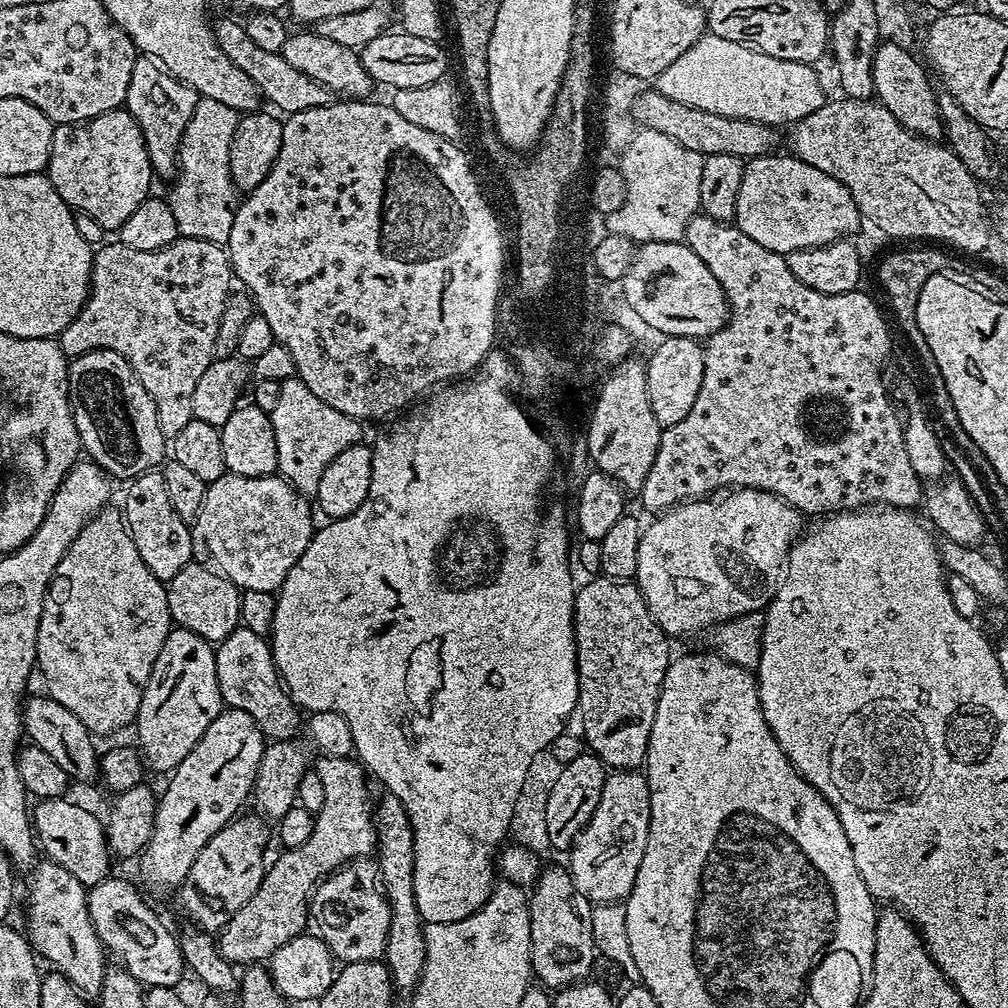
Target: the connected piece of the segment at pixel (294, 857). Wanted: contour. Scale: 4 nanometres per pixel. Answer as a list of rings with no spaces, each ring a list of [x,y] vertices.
[[[321,755],[321,760],[314,764],[314,771],[326,786],[326,799],[322,802],[322,810],[315,813],[316,821],[310,839],[302,842],[302,846],[281,851],[281,856],[265,871],[261,885],[254,896],[230,918],[226,928],[219,933],[218,947],[224,960],[232,966],[248,966],[253,962],[264,962],[271,957],[278,946],[286,946],[290,938],[301,935],[310,924],[310,905],[312,894],[320,881],[332,873],[351,864],[353,860],[368,858],[373,855],[378,844],[378,828],[374,823],[374,804],[368,801],[368,784],[364,781],[366,769],[359,759],[351,755],[344,757]]]

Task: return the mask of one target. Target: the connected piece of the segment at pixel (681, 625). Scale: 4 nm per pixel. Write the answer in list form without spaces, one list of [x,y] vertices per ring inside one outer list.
[[[734,488],[725,491],[723,494],[712,494],[707,498],[693,498],[683,501],[657,515],[652,525],[643,529],[640,545],[638,546],[638,570],[634,577],[634,583],[640,589],[642,598],[658,626],[664,631],[664,635],[669,638],[675,636],[692,636],[695,632],[700,632],[703,628],[709,630],[725,624],[727,620],[734,619],[735,616],[745,616],[751,612],[764,612],[768,604],[776,596],[777,587],[782,579],[782,573],[786,567],[788,551],[792,545],[800,539],[805,531],[805,517],[794,506],[787,504],[782,498],[778,498],[773,492],[763,492],[757,488]]]

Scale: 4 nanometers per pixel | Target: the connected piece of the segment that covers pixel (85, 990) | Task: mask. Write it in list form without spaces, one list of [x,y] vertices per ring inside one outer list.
[[[44,858],[31,869],[28,880],[28,928],[26,935],[35,951],[75,986],[85,998],[99,997],[104,981],[106,949],[101,944],[88,913],[86,885],[70,870]]]

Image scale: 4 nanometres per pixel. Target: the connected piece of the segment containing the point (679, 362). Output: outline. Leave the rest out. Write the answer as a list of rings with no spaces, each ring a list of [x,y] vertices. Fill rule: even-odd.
[[[666,336],[661,344],[646,360],[646,386],[650,394],[650,410],[654,410],[654,418],[658,418],[661,429],[674,426],[674,422],[682,422],[686,414],[690,414],[690,406],[694,406],[694,398],[698,398],[698,390],[702,387],[702,370],[704,369],[704,350],[699,339],[690,336]]]

